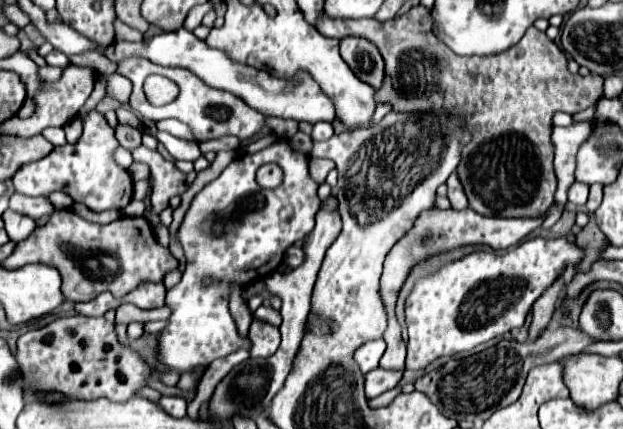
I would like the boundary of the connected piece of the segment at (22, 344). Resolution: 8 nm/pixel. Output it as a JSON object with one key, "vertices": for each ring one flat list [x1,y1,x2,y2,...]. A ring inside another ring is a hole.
{"vertices":[[60,317,50,325,28,331,18,339,18,355,16,361,20,363,24,375,24,389,30,391,64,391,70,399,98,399,106,397,112,401,124,401,136,395,136,391,144,385,144,379,150,375,150,367,142,363,138,353,130,351,128,347,120,345,114,333,114,325,108,323,104,317]]}

